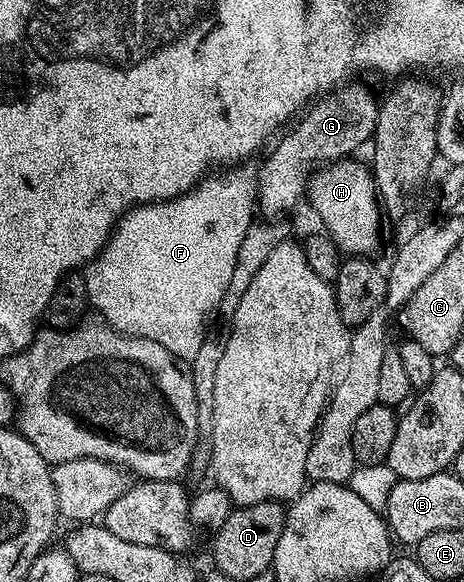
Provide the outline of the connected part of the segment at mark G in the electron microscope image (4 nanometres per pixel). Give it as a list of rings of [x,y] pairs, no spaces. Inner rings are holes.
[[[341,86],[317,99],[295,121],[296,129],[293,132],[285,131],[275,141],[277,144],[271,145],[272,153],[265,158],[264,165],[258,168],[255,203],[259,215],[260,212],[264,215],[261,217],[280,218],[283,212],[290,211],[299,200],[305,199],[308,177],[317,166],[351,157],[355,148],[362,147],[364,143],[367,145],[373,139],[376,119],[380,113],[378,96],[376,100],[370,89],[352,87]]]

